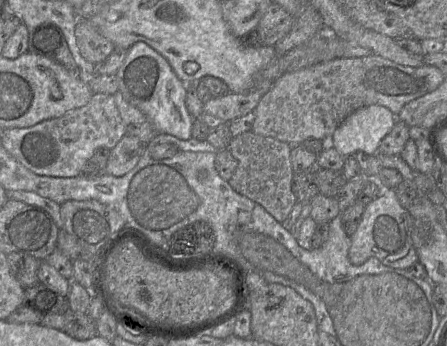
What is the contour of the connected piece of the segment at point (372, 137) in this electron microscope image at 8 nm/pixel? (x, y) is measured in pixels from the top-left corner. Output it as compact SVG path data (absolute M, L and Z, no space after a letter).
M370 105L352 112L334 131L333 146L344 157L363 152L376 155L381 141L391 132L396 122L396 116L386 107Z

